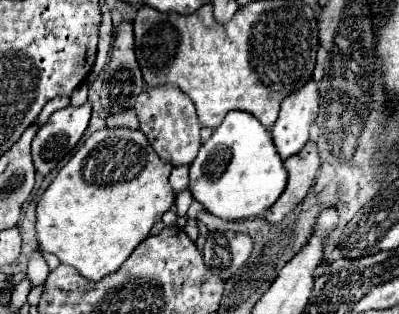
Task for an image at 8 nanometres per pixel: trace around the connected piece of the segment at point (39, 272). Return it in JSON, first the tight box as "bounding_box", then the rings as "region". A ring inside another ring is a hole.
{"bounding_box":[28,251,50,287],"region":[[[36,251],[36,253],[32,255],[32,259],[30,259],[30,265],[28,265],[28,279],[30,279],[32,287],[42,285],[42,283],[46,281],[48,273],[50,273],[50,269],[48,269],[48,265],[46,265],[42,253]]]}

